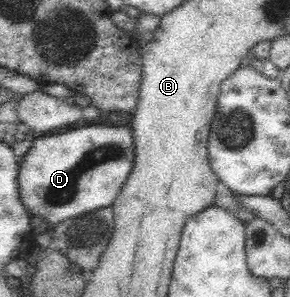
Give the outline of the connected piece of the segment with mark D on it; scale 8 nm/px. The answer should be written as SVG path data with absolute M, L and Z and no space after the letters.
M129 125L86 126L38 138L24 154L17 168L16 182L19 199L31 217L42 218L50 228L68 218L110 206L132 170L134 155L135 148Z

